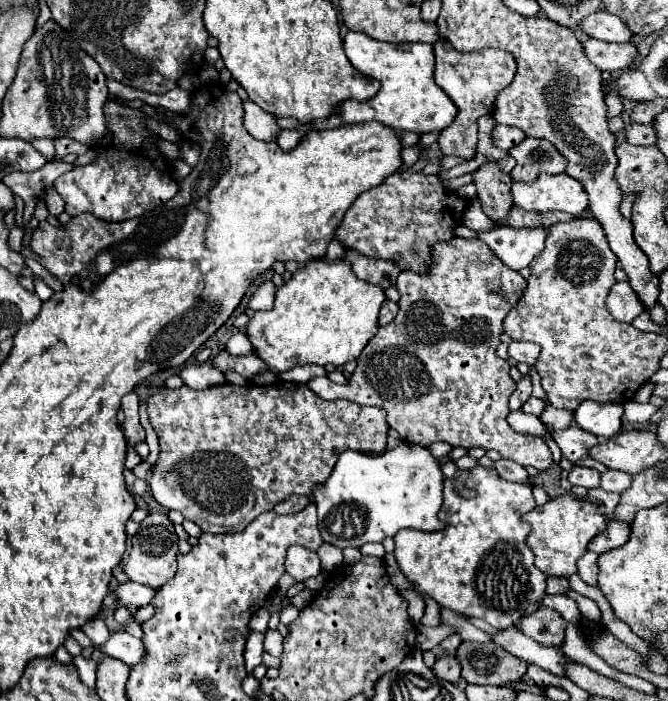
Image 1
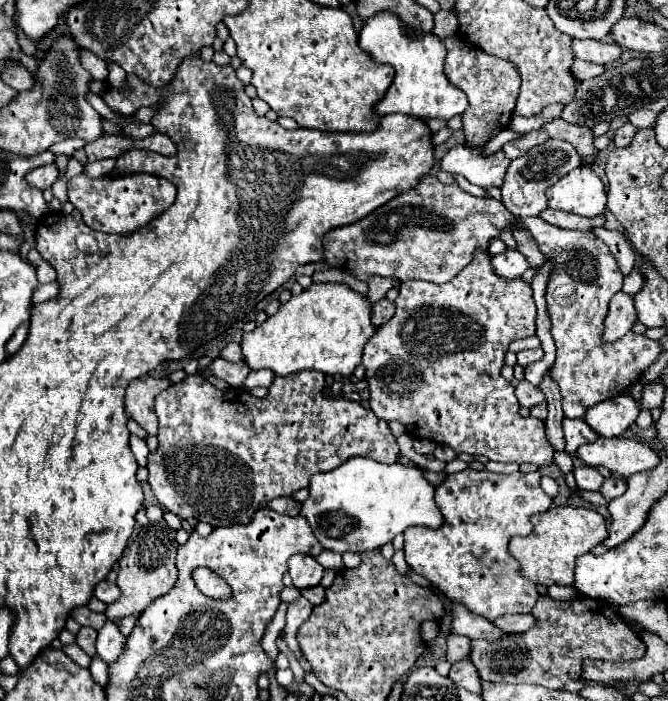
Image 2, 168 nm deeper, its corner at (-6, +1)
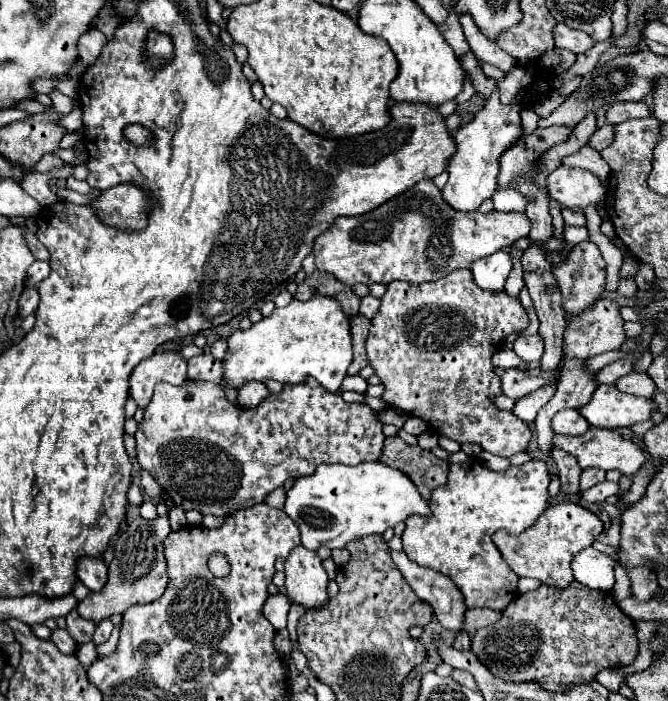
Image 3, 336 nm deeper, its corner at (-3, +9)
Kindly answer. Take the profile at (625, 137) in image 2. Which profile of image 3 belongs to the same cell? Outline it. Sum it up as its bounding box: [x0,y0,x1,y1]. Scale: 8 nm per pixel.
[588,122,614,152]

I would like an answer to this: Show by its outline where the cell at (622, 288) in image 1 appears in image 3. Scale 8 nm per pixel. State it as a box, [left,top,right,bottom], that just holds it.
[564,298,626,358]

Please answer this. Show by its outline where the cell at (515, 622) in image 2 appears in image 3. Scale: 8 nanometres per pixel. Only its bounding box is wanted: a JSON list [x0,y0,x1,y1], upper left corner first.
[462,608,502,634]

